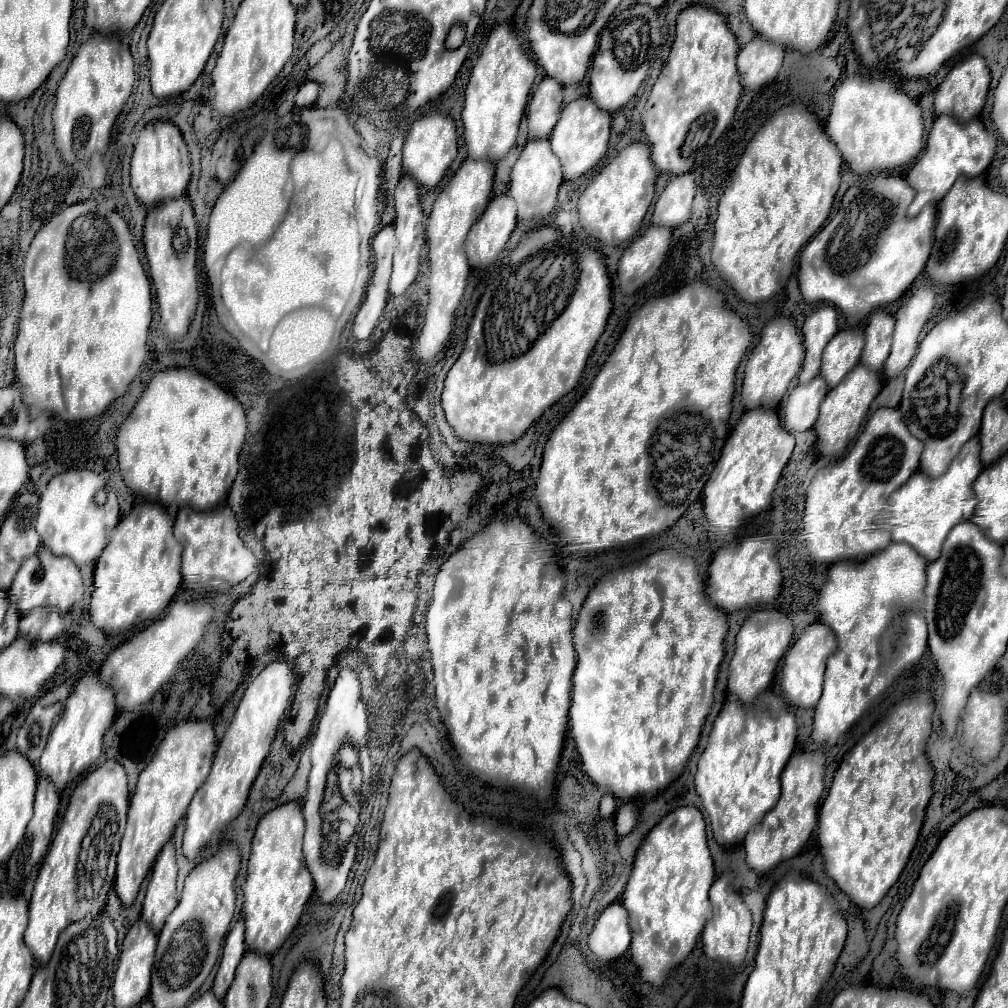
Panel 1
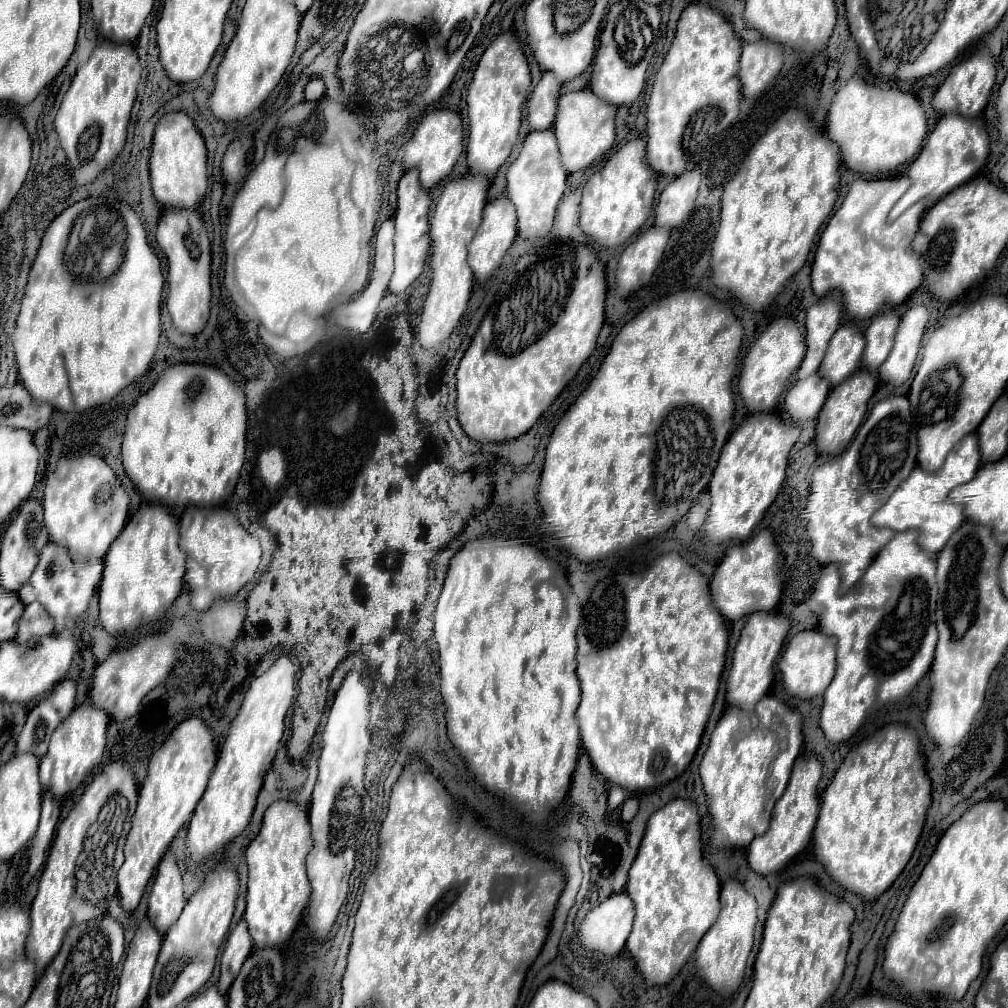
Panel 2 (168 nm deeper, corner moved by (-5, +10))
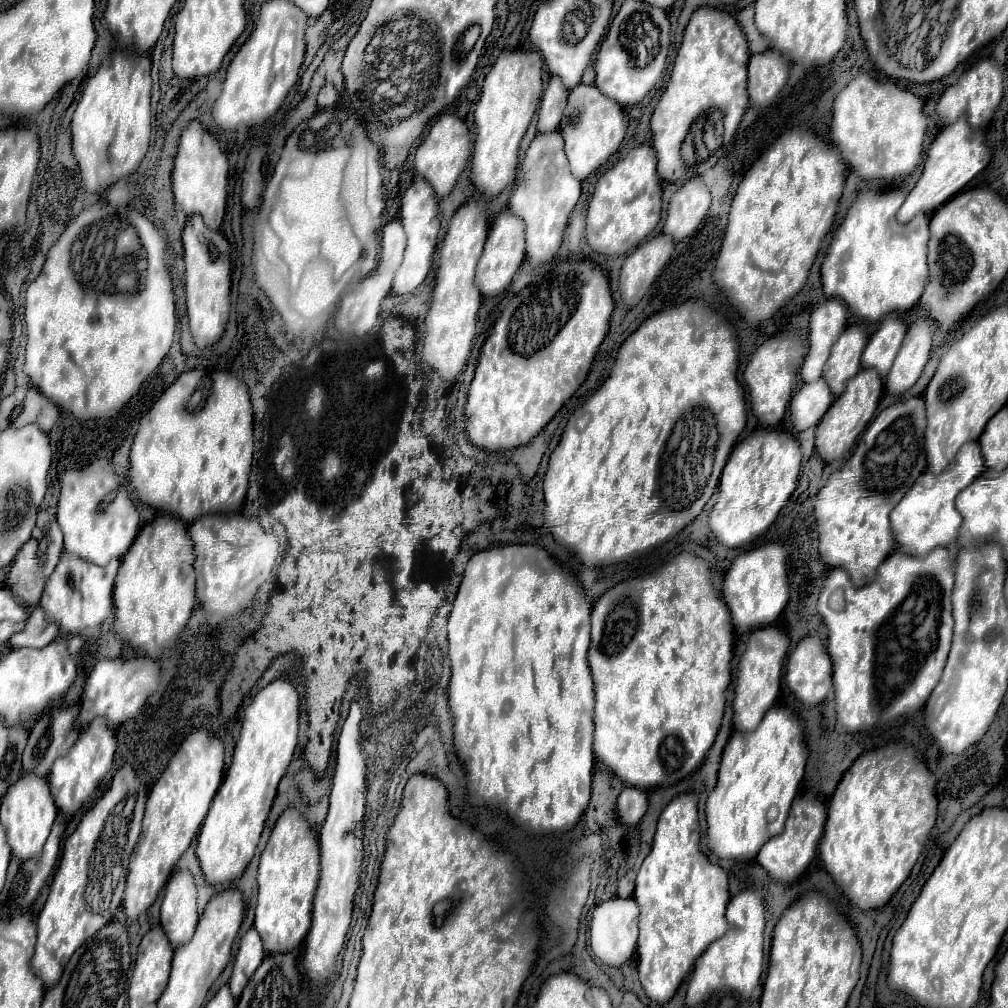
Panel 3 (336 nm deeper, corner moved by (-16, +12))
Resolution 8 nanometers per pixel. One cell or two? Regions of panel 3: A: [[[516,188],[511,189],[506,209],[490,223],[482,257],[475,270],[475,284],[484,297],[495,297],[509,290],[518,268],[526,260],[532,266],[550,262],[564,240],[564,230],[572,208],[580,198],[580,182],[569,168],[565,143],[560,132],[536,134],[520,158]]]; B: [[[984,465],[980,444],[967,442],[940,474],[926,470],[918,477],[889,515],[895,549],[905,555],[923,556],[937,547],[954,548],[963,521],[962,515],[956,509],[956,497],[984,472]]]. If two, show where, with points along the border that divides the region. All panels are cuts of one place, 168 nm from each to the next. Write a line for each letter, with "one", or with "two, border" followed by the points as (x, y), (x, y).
A: two, border (507, 206), (524, 226), (525, 252)
B: one

